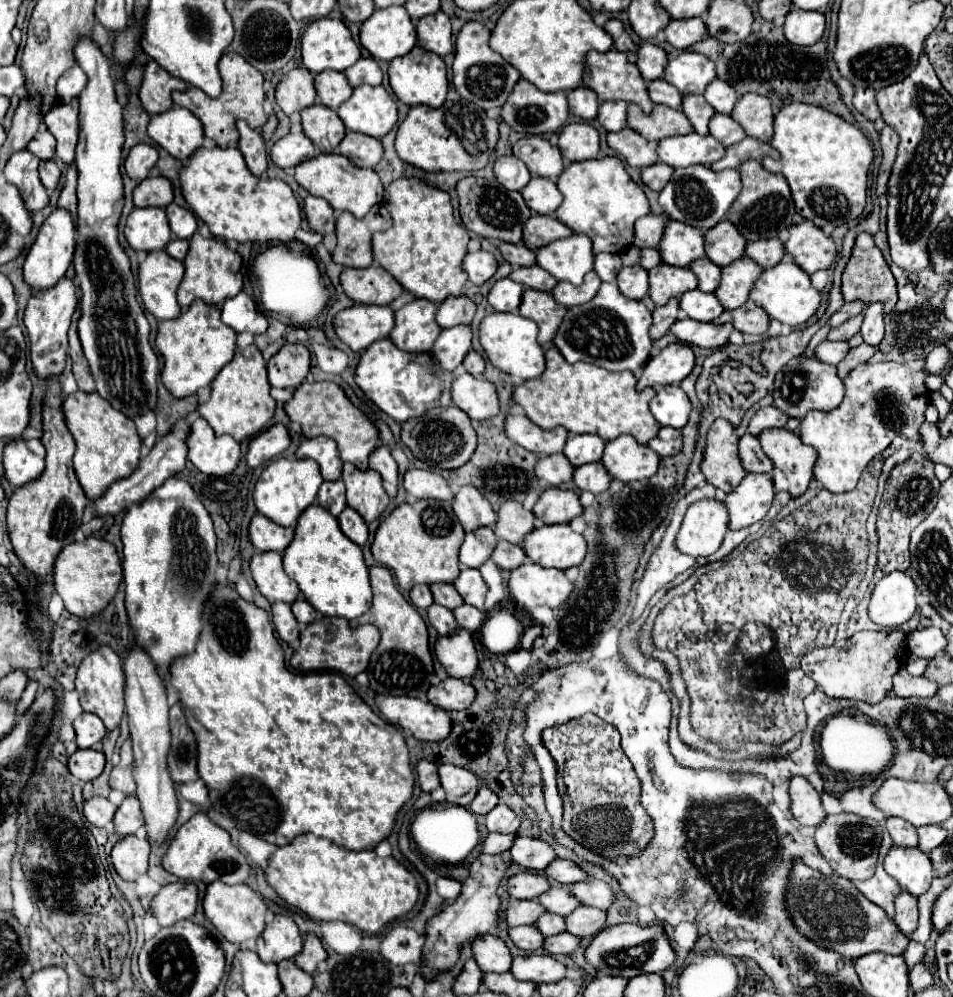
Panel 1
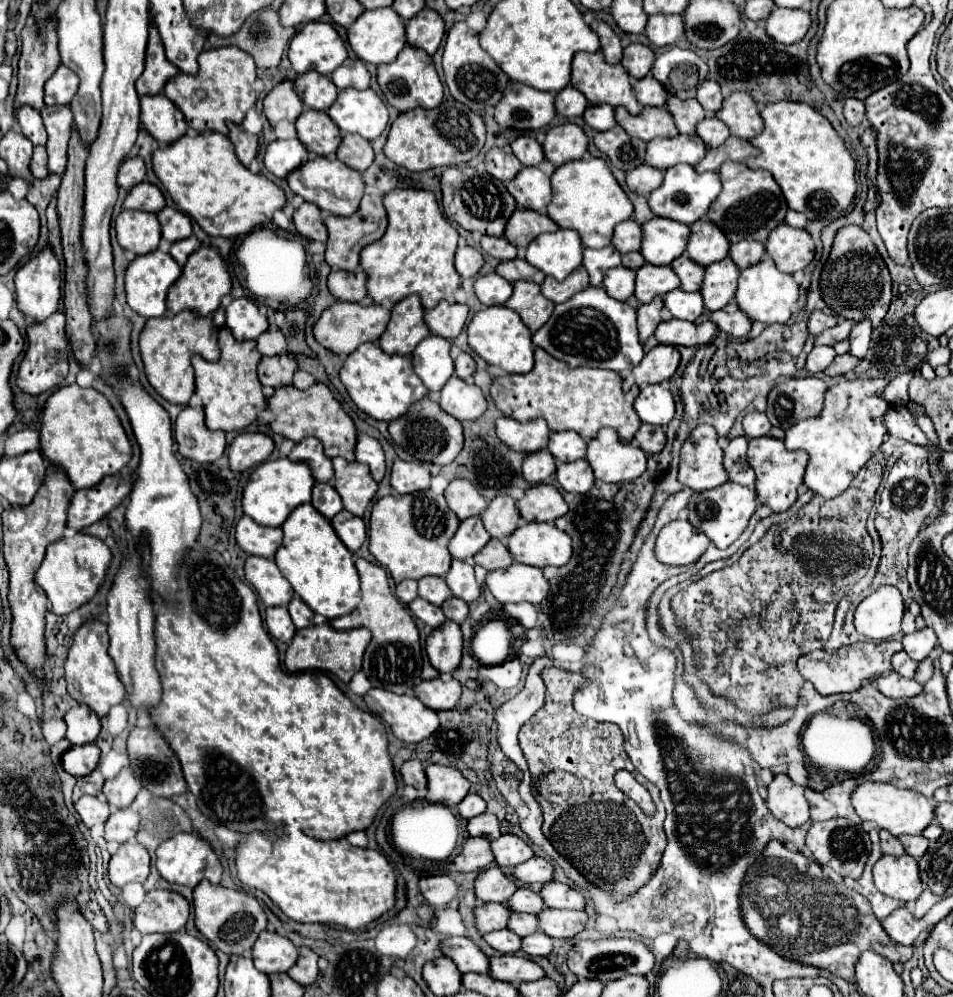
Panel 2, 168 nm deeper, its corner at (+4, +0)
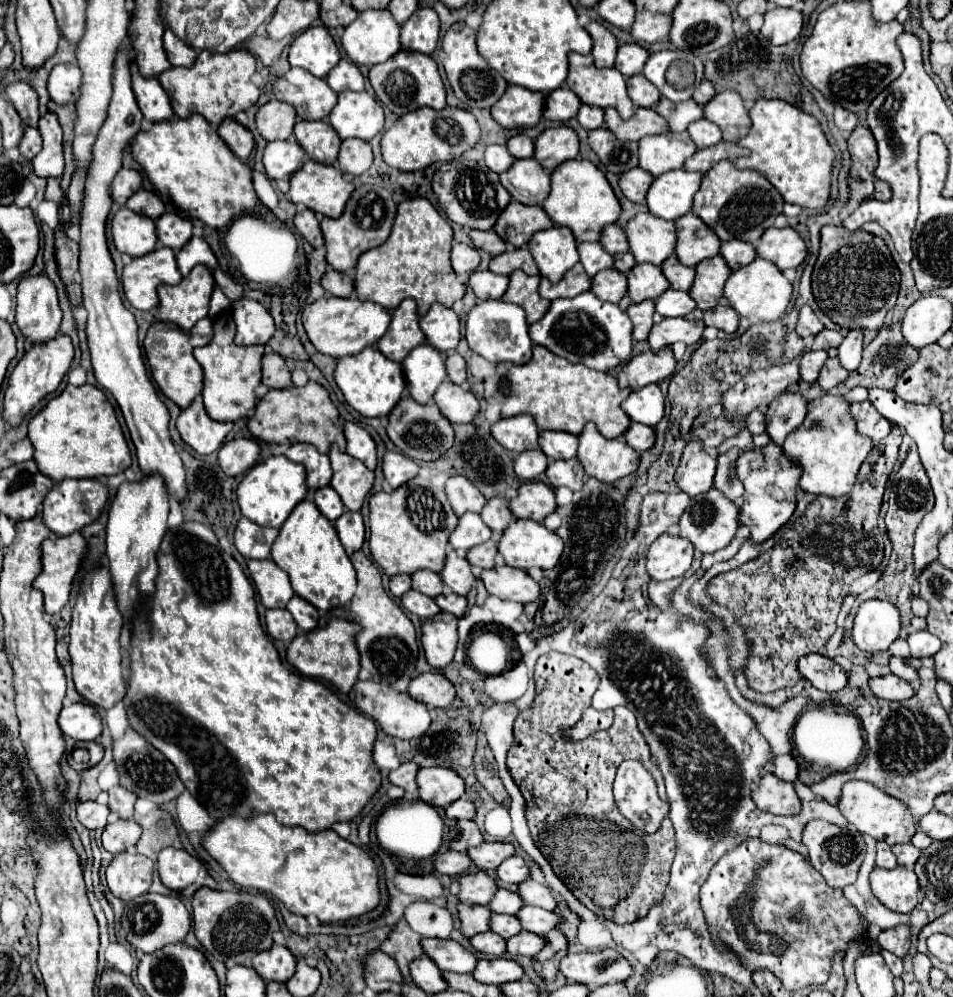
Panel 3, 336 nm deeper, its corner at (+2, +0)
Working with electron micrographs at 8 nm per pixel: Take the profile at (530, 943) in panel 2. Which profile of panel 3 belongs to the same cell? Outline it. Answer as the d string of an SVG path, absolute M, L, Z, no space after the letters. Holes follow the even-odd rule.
M520 931L518 935L506 939L506 951L510 955L534 957L538 951L542 951L542 937L528 931Z

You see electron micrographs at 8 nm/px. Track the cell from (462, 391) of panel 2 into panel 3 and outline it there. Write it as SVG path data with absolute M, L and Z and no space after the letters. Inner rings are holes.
M444 381L438 387L438 391L434 393L434 403L442 411L442 415L446 419L450 419L452 425L454 423L472 423L472 419L476 417L476 413L480 409L480 403L470 389L464 389L450 381Z

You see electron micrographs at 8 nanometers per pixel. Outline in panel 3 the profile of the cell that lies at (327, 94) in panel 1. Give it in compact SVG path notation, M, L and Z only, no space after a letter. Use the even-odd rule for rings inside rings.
M290 69L272 85L278 101L290 103L296 115L306 121L324 121L336 105L336 93L330 91L324 79L310 75L304 69Z

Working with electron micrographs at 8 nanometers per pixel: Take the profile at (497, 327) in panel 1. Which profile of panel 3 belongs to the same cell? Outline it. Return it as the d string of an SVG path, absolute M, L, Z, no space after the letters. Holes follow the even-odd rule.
M478 301L466 317L466 341L470 349L492 363L510 361L516 365L526 363L532 357L532 341L528 337L528 323L524 311L518 305L504 301Z

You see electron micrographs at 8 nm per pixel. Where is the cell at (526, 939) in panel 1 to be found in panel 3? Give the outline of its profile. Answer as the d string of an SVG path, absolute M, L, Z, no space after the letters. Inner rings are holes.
M484 931L478 933L470 939L472 947L484 955L494 955L494 957L502 957L506 953L506 941L500 935L494 935L492 931Z

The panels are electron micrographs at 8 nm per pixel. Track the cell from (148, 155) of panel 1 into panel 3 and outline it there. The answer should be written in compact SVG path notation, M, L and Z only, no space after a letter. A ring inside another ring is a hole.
M120 169L114 177L114 183L110 185L110 195L114 201L118 201L120 197L128 199L130 195L134 195L140 189L142 177L138 171L134 169Z

